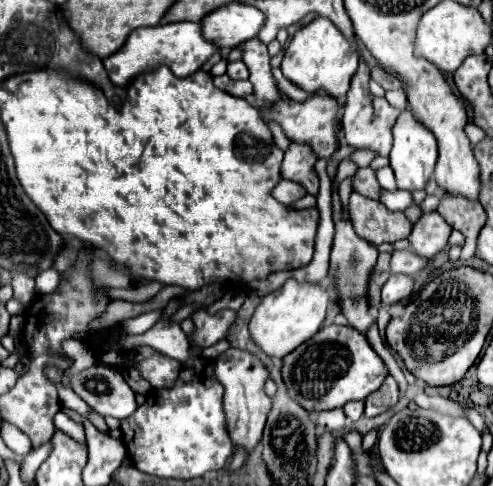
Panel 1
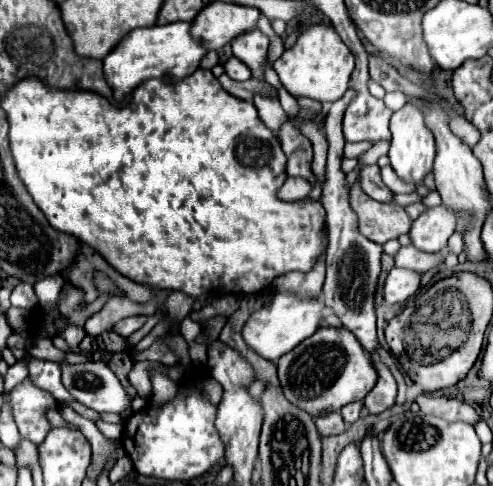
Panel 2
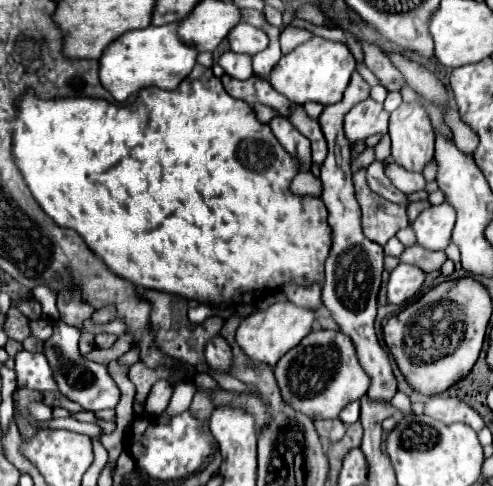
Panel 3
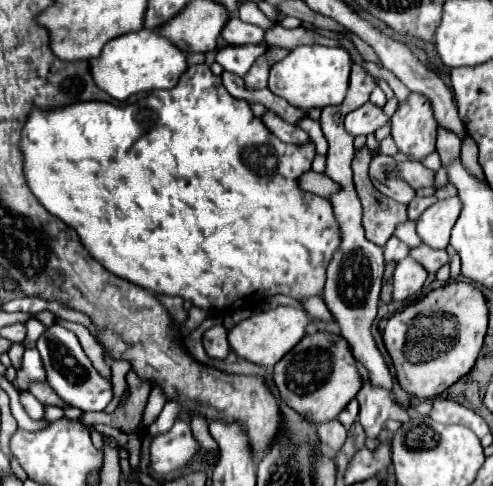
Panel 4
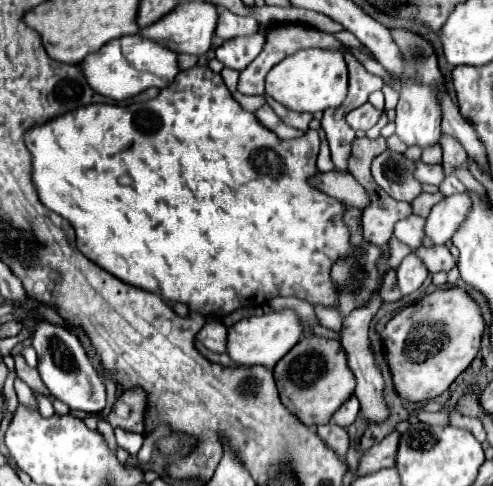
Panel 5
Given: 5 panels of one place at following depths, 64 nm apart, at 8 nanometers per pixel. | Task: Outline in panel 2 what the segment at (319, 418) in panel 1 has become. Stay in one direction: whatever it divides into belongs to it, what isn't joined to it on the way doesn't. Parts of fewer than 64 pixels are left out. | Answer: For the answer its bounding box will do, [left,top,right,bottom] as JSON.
[316,412,346,436]

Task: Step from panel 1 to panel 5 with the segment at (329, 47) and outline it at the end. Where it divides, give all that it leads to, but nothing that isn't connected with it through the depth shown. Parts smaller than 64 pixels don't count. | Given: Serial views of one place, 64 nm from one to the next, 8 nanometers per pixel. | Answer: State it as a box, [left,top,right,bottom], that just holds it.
[266,48,348,112]

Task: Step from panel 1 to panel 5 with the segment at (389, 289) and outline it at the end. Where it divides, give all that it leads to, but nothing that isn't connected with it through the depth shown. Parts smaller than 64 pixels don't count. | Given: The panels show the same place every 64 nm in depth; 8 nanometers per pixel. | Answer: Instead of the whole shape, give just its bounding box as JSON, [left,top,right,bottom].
[396,252,428,294]

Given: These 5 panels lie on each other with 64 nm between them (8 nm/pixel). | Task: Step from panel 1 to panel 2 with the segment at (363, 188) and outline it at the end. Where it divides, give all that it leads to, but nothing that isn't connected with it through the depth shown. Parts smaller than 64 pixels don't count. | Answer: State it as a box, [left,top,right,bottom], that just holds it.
[360,164,394,202]

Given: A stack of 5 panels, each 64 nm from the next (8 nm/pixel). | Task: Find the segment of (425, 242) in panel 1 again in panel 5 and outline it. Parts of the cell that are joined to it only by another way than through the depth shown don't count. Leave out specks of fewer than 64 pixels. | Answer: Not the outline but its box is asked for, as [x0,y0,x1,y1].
[426,192,472,244]

